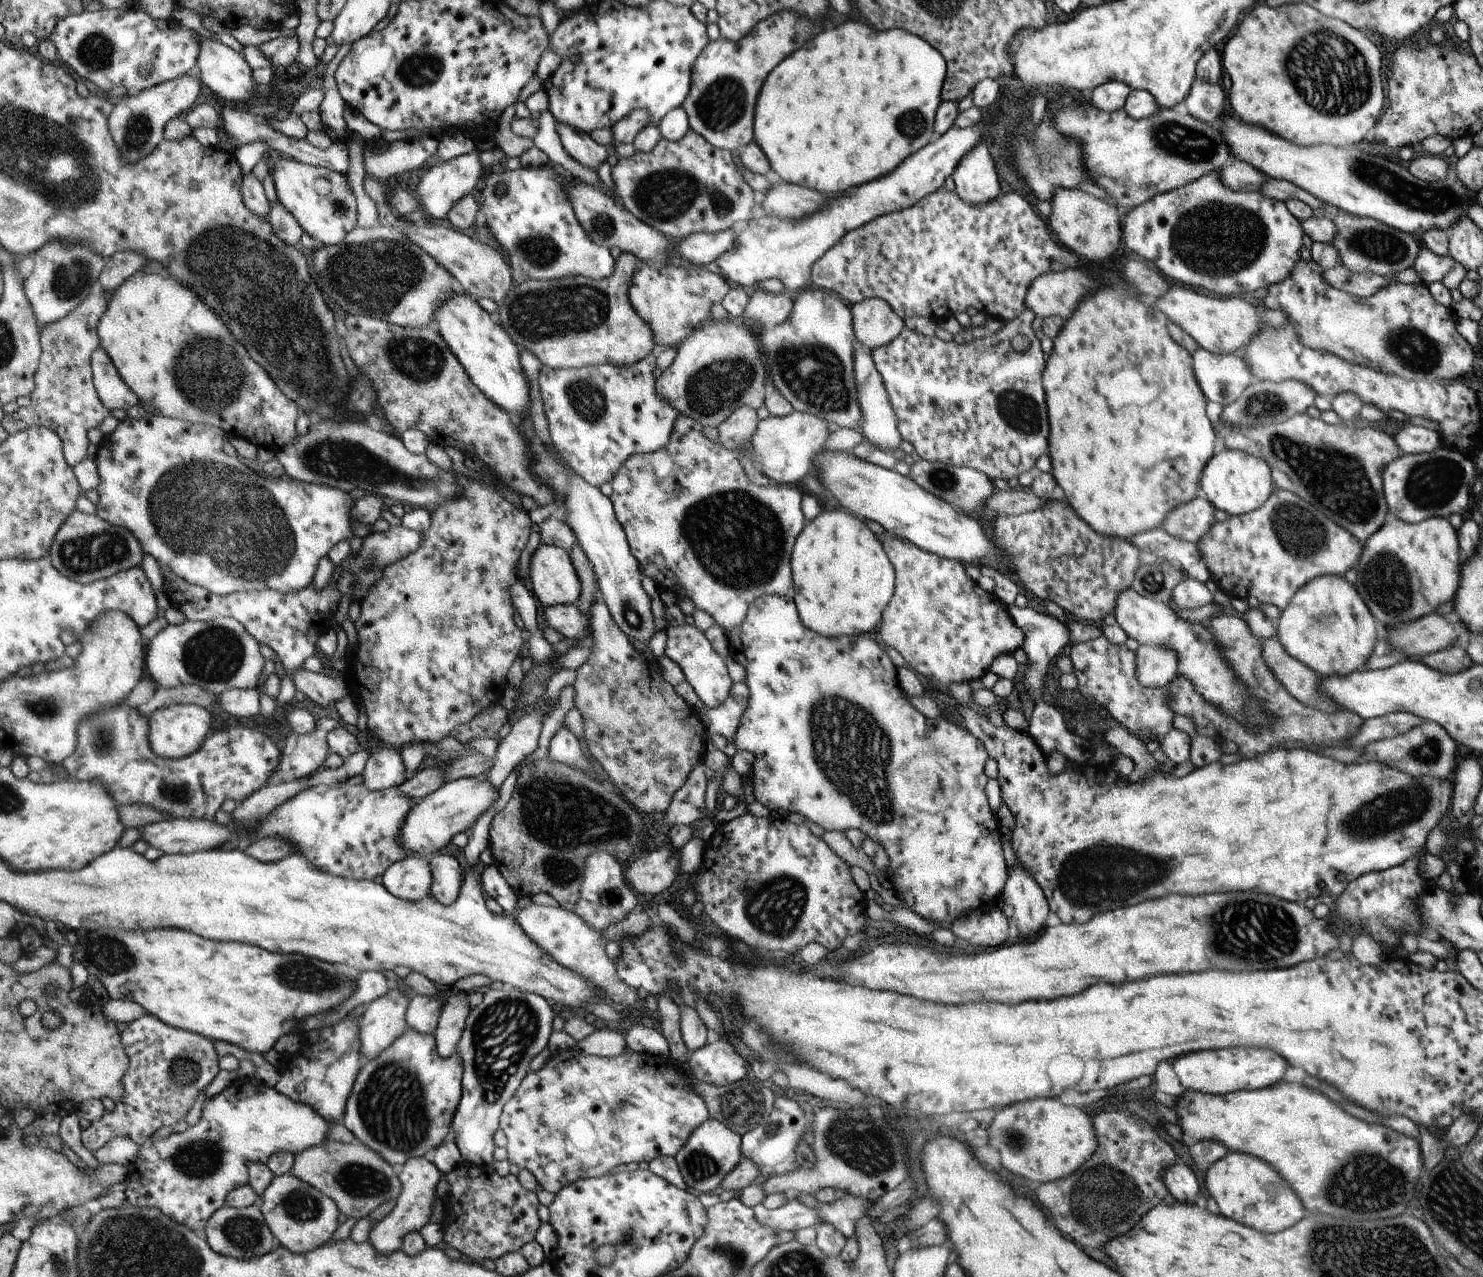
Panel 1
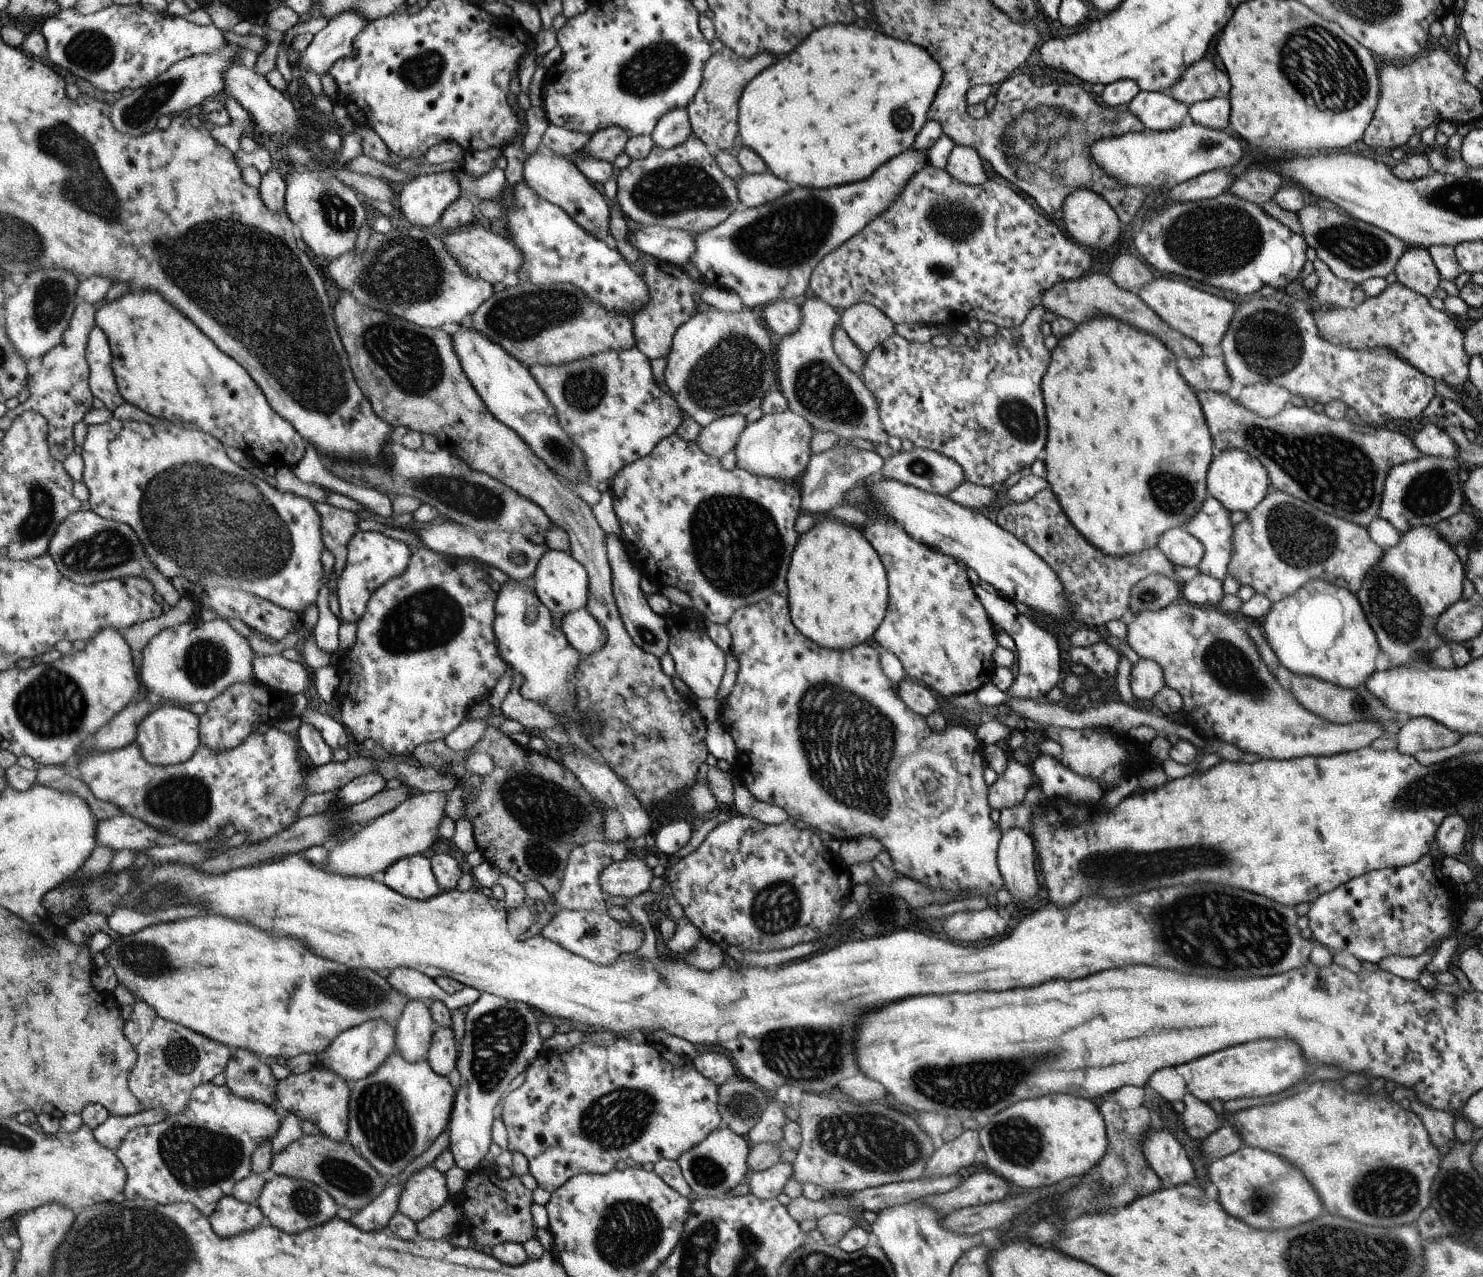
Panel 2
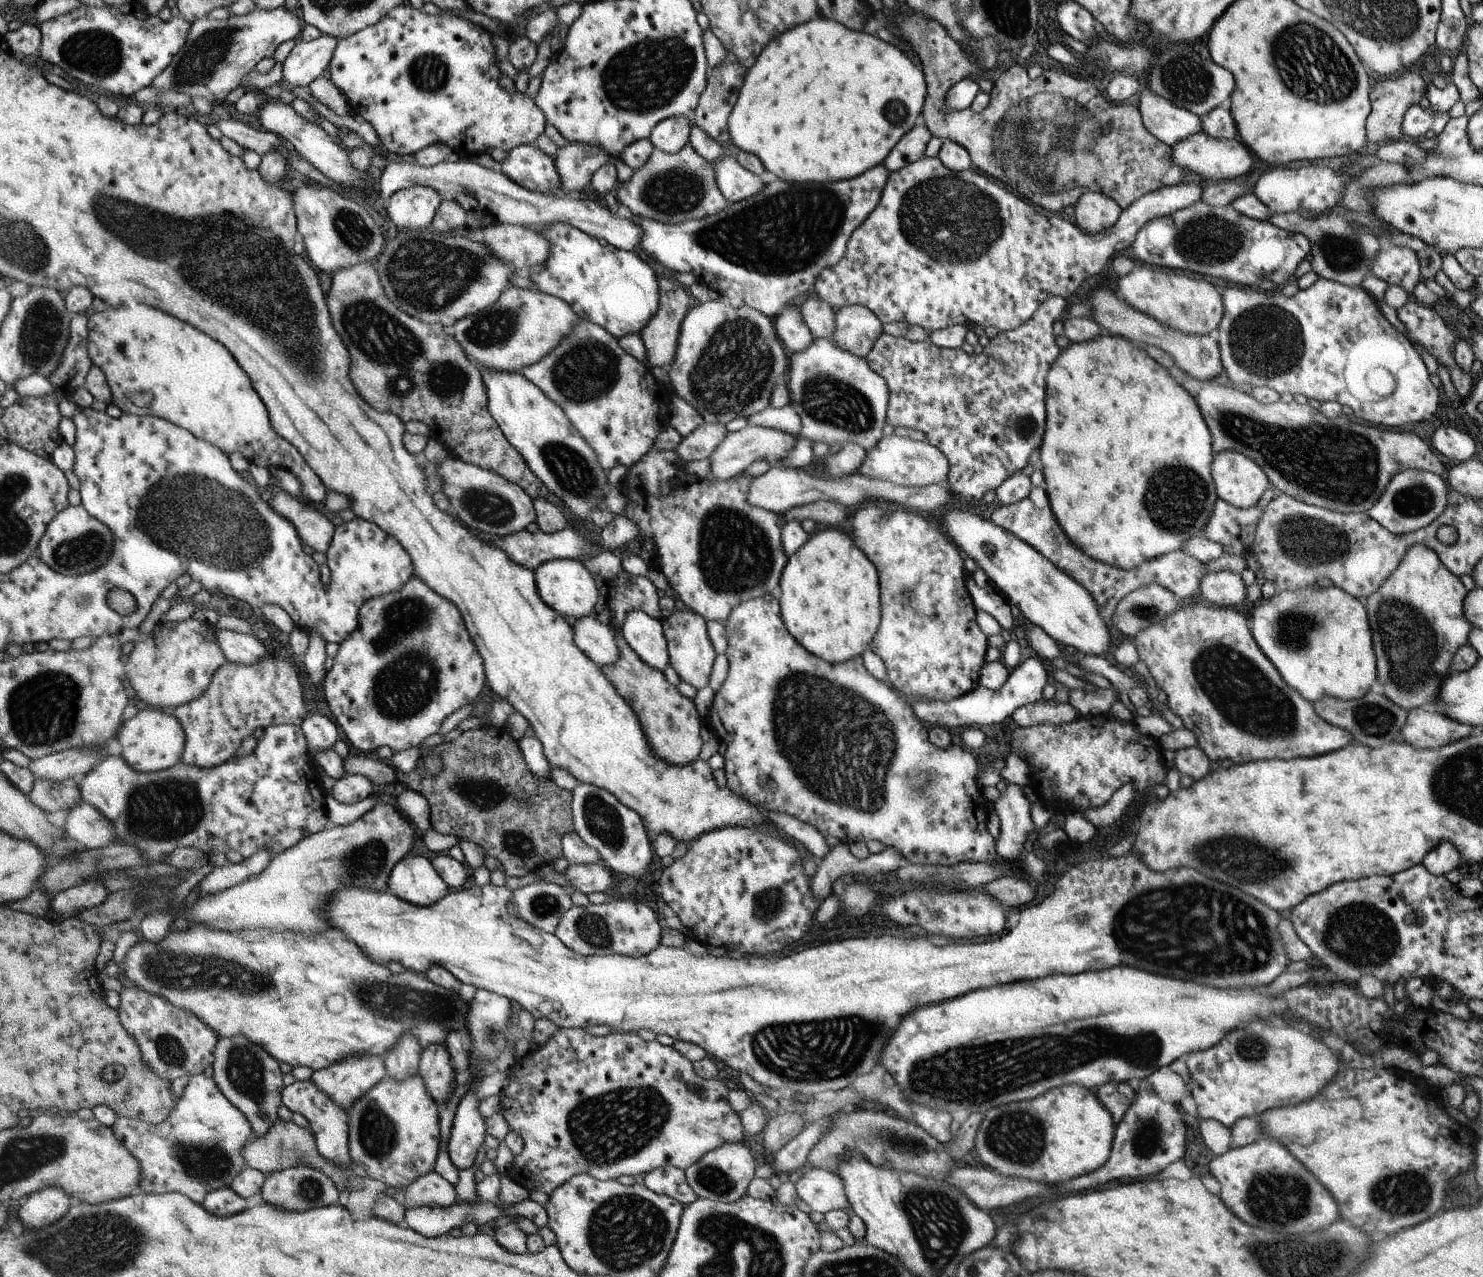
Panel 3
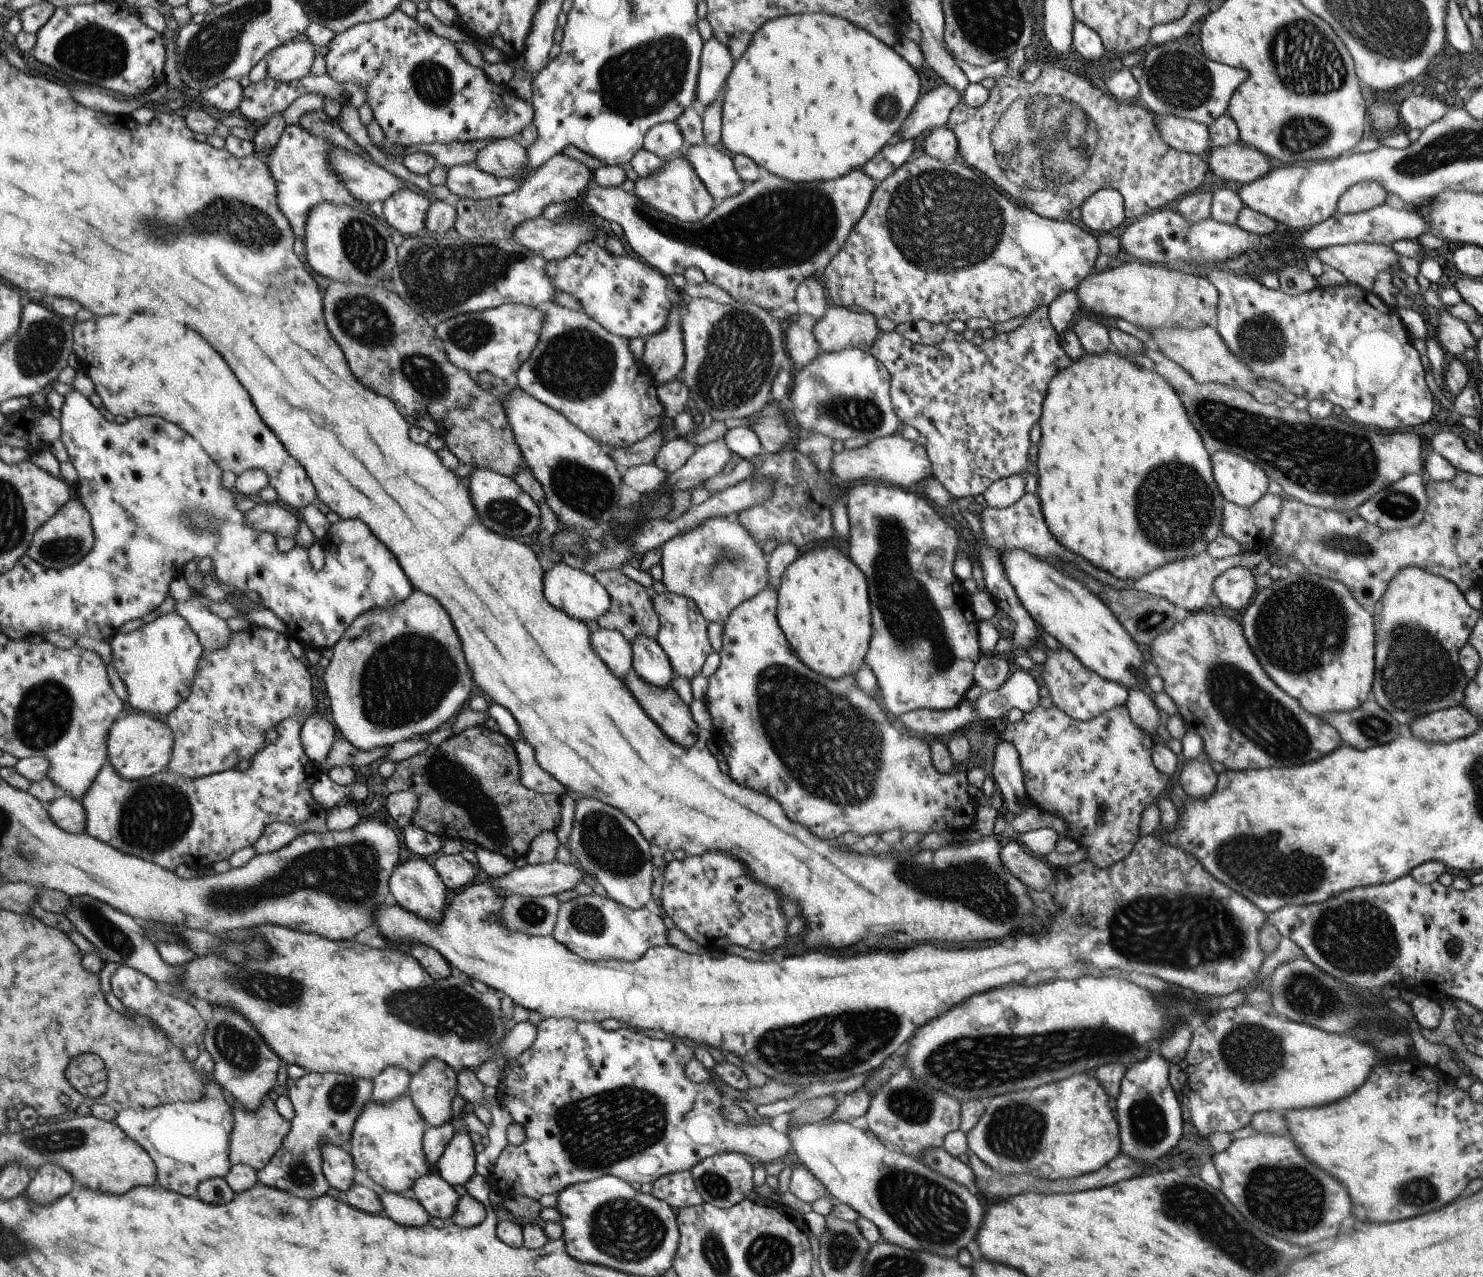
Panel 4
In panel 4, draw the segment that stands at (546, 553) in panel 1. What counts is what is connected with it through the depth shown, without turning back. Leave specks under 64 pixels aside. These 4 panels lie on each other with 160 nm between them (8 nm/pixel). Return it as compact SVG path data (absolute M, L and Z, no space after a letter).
M564 561L549 566L545 574L546 598L554 608L562 608L568 616L581 620L583 623L598 620L611 607L611 596L597 577L578 568L573 568Z

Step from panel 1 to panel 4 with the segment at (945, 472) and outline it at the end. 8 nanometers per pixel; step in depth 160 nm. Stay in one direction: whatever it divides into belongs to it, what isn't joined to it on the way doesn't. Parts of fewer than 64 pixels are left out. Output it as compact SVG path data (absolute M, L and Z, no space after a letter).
M896 432L893 435L882 437L870 441L857 449L840 449L834 451L831 460L831 472L838 476L838 480L842 482L858 482L858 480L870 480L870 482L891 484L892 487L910 488L918 482L926 481L933 476L933 463L929 459L928 449L925 445L918 444L916 441L908 440L900 433Z

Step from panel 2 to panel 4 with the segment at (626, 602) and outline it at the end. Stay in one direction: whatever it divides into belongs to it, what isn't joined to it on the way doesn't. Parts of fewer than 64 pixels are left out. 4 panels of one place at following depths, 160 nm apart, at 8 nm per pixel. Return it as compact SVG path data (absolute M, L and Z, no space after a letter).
M642 633L636 635L630 644L633 648L634 671L647 683L666 688L672 678L673 666L670 666L672 661L657 639Z

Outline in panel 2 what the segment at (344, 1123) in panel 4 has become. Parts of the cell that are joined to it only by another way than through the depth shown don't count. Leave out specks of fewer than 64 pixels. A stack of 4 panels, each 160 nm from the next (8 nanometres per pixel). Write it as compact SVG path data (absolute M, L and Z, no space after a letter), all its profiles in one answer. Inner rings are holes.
M368 1019L338 1035L324 1051L318 1054L318 1065L333 1070L338 1076L353 1084L372 1075L396 1050L396 1028L386 1019ZM277 1175L271 1181L266 1181L256 1205L276 1228L282 1228L284 1232L296 1234L306 1228L314 1228L318 1224L324 1224L332 1218L336 1218L338 1212L337 1201L320 1188L317 1184L304 1179L291 1179L284 1175Z

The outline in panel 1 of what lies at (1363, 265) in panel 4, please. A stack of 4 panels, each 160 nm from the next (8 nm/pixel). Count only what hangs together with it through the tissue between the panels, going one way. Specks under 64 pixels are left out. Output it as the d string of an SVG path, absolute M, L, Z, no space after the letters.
M1425 246L1420 248L1412 268L1419 274L1420 282L1427 287L1440 282L1456 266L1456 260L1448 256L1438 256Z

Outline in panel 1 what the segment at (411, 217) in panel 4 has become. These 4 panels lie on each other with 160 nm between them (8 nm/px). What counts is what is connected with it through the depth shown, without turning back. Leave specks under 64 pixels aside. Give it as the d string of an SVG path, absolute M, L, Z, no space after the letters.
M474 150L468 155L458 156L458 158L448 160L443 164L430 166L428 171L423 172L416 189L417 199L420 201L426 217L432 222L446 220L454 204L479 190L479 183L484 176L484 167L480 163L478 150Z

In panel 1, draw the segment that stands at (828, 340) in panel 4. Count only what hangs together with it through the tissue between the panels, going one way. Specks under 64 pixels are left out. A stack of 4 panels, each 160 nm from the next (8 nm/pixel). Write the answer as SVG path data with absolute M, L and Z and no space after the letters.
M870 298L851 306L854 338L872 350L893 343L904 331L904 322L886 300Z

